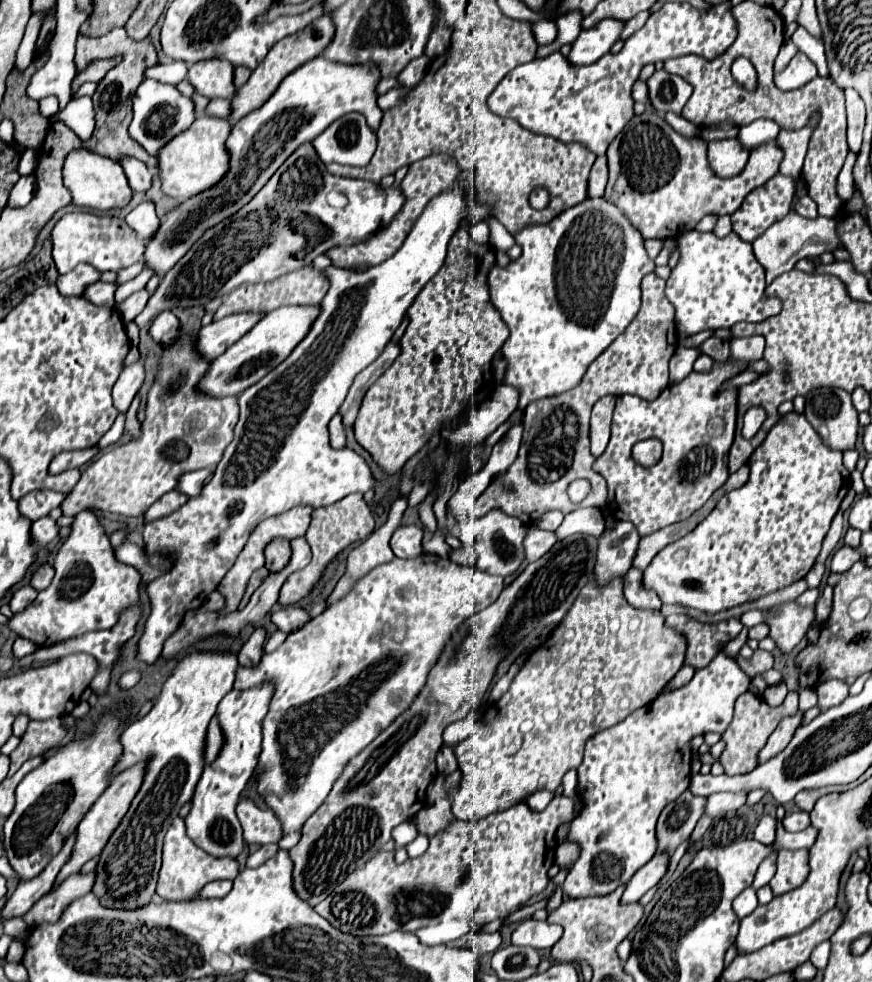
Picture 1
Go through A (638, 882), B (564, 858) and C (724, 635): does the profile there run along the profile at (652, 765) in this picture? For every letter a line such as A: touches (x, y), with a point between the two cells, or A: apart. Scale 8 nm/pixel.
A: touches (639, 868)
B: touches (579, 847)
C: touches (710, 661)

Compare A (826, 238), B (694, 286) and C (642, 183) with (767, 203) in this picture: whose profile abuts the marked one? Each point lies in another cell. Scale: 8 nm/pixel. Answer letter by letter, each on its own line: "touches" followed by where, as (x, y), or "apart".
A: touches (772, 224)
B: touches (741, 237)
C: touches (753, 190)

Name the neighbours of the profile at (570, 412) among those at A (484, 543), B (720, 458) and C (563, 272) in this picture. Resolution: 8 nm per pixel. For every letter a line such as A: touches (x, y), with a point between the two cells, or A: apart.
A: touches (506, 514)
B: touches (642, 397)
C: touches (608, 345)

